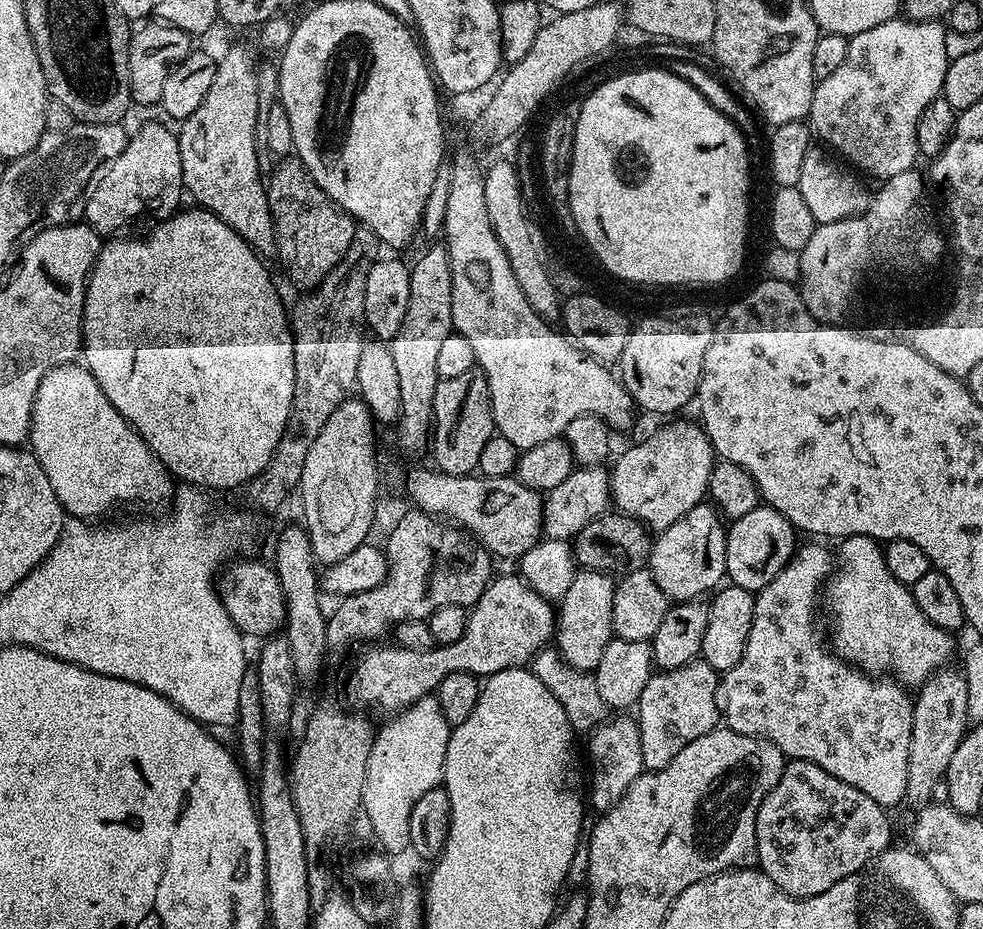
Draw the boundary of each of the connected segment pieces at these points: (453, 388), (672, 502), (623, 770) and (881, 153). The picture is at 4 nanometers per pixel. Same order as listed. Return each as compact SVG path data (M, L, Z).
M473 370L457 378L437 381L432 407L430 453L441 473L448 477L471 476L479 469L482 449L496 432L492 410L490 390L483 372Z
M693 424L664 428L617 458L609 475L611 503L617 513L624 513L659 534L707 497L714 453L703 427Z
M616 714L613 716L616 716L613 718L613 720L610 720L610 718L604 718L603 720L601 720L600 723L596 724L596 726L592 728L590 735L588 736L590 737L588 740L588 760L590 763L592 763L592 800L590 796L590 804L591 807L593 804L593 806L598 810L597 813L600 814L606 813L611 810L611 808L613 808L613 806L616 805L616 803L620 801L620 799L622 799L625 794L628 793L630 786L634 783L634 781L637 780L639 776L642 775L642 773L645 771L644 763L642 762L642 738L640 737L639 723L637 723L637 721L633 719L633 717L631 720L631 718L628 717L628 714Z
M893 18L851 37L842 66L838 66L830 78L819 81L812 91L812 105L806 120L815 139L829 144L824 146L837 157L845 156L853 169L861 168L856 170L865 177L877 176L880 182L890 179L894 174L913 171L915 164L912 163L918 157L916 131L920 115L929 102L937 99L944 90L944 79L950 63L944 32L946 28L940 20Z

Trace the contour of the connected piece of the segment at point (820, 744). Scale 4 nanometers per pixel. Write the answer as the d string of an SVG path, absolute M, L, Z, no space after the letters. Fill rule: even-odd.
M812 542L816 544L801 543L792 555L792 559L781 572L772 579L762 591L755 593L754 602L754 622L750 622L750 638L746 638L746 650L742 650L742 658L730 669L723 673L718 684L718 703L722 713L722 720L727 727L734 729L738 734L747 736L758 736L761 740L768 740L772 744L777 744L785 757L794 760L805 760L811 764L822 766L834 778L862 790L874 802L885 806L903 801L906 797L906 774L908 773L908 763L910 762L910 738L912 737L912 702L913 697L907 696L905 685L895 679L871 680L864 672L859 672L859 667L853 666L848 660L841 658L831 647L824 645L824 636L820 633L820 628L816 625L816 603L822 600L822 585L833 575L834 572L834 552L827 548L827 543Z

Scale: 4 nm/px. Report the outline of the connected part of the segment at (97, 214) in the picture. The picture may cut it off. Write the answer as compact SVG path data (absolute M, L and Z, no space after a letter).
M144 124L136 133L133 131L128 144L110 160L103 174L91 185L92 197L84 208L83 219L104 238L119 233L119 228L143 212L161 212L159 215L164 218L173 215L181 207L180 199L186 196L180 138L164 124Z

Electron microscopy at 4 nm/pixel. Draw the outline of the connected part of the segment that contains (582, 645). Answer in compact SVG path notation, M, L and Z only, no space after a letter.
M580 570L574 582L570 582L570 590L566 590L564 597L559 600L554 647L570 667L591 673L598 666L602 650L614 639L612 611L615 593L616 580L608 573Z

